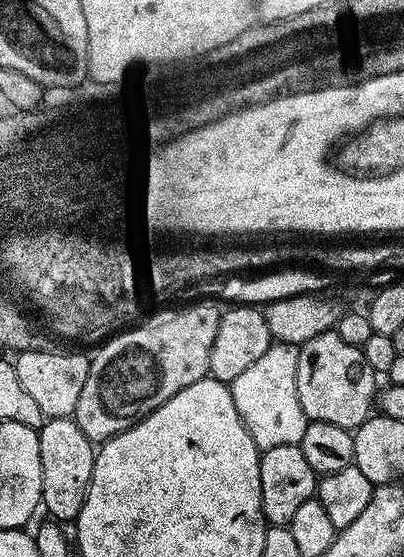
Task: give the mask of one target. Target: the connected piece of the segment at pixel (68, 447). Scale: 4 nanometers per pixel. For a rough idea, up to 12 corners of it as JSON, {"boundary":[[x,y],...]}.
{"boundary":[[73,418],[37,428],[41,506],[77,520],[96,454]]}

